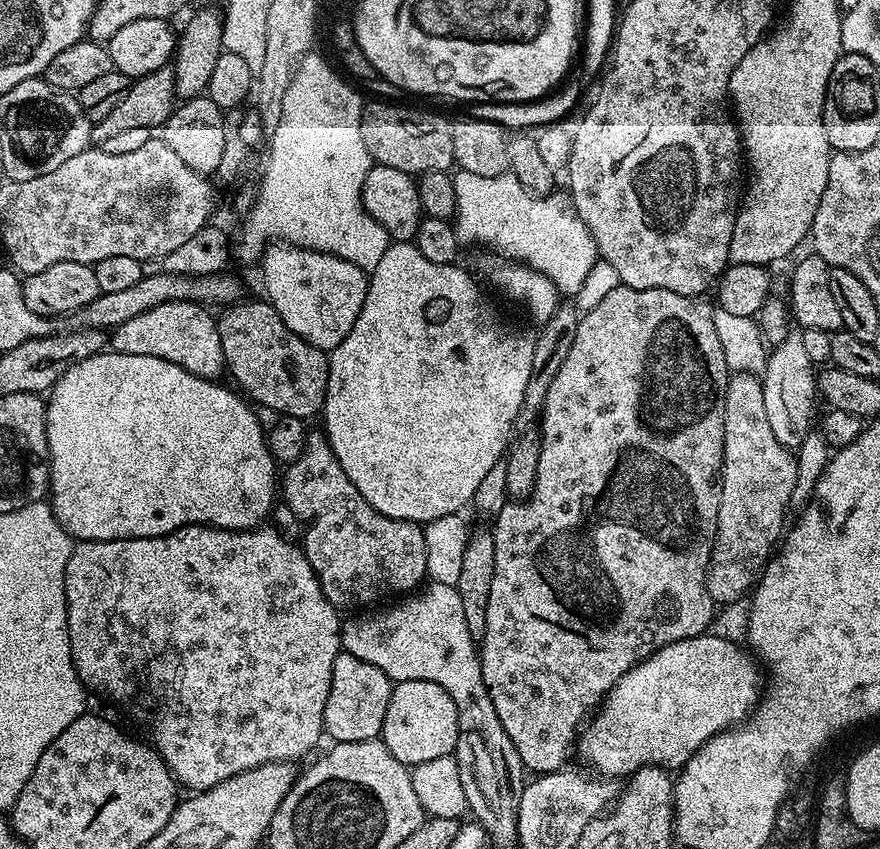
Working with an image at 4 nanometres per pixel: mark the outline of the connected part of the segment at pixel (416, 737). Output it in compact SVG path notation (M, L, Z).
M401 679L390 694L390 706L386 706L386 718L380 731L384 744L405 766L422 762L434 762L434 758L451 756L456 751L460 737L458 710L454 698L438 686L438 682Z

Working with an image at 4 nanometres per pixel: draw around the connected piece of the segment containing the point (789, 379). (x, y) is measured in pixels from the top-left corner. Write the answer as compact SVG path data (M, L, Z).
M789 331L787 338L769 351L760 377L766 418L769 419L774 438L790 450L799 448L811 431L810 424L812 422L813 425L814 422L814 416L812 420L814 404L818 402L816 368L807 357L799 331Z

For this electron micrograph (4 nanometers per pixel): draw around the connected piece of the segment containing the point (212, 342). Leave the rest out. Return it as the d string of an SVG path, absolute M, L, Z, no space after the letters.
M185 300L154 306L154 310L146 310L115 328L110 336L111 351L162 358L182 366L182 370L190 370L190 374L216 380L219 372L225 371L224 355L217 317L208 312L211 311L205 305Z

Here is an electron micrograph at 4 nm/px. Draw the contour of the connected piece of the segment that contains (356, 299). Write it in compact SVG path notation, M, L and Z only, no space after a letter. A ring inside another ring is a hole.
M283 242L273 243L265 248L262 257L264 264L264 288L268 291L267 303L274 306L274 310L310 346L331 350L336 348L350 334L350 326L358 318L362 310L362 302L366 298L366 280L363 275L354 274L353 266L337 256L325 252L315 252L309 248L293 248Z

